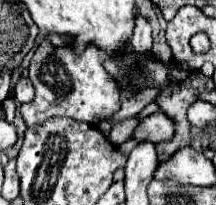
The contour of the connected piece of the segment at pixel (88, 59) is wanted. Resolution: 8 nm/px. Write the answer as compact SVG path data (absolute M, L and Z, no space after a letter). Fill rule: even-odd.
M42 37L28 67L30 81L36 89L36 97L34 101L24 103L20 107L26 127L42 125L46 119L52 119L56 115L66 115L76 121L92 123L94 117L102 121L102 119L108 119L114 111L118 111L120 89L116 81L102 67L100 55L102 53L92 43L90 47L86 47L86 51L78 53L74 51L74 47L54 47L46 37Z

